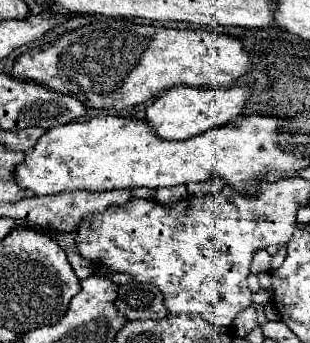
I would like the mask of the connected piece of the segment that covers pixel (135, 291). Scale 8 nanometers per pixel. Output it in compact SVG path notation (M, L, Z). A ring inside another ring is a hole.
M127 283L119 287L117 307L129 321L135 319L163 319L167 307L161 305L161 291L153 283Z

